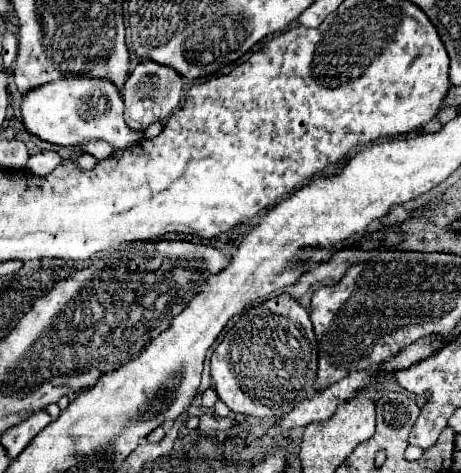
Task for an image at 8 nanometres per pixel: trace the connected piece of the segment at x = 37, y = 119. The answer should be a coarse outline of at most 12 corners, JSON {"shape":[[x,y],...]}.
{"shape":[[68,76],[22,94],[24,128],[54,146],[142,140],[108,80]]}

